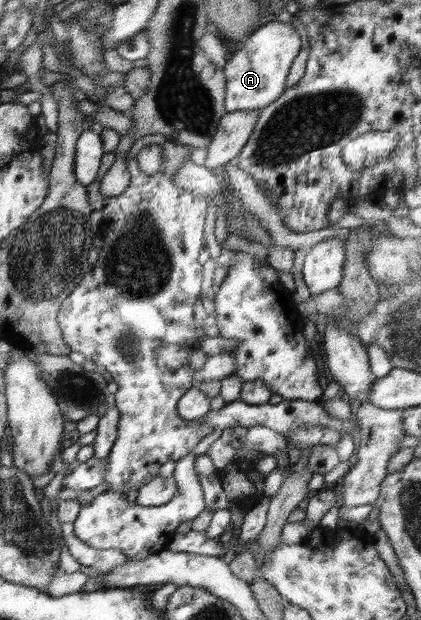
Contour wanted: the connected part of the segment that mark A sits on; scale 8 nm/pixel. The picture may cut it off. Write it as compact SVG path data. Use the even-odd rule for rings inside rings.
M267 19L249 36L242 48L235 52L224 66L225 109L258 111L272 104L287 89L286 81L293 60L302 50L302 40L292 23Z

